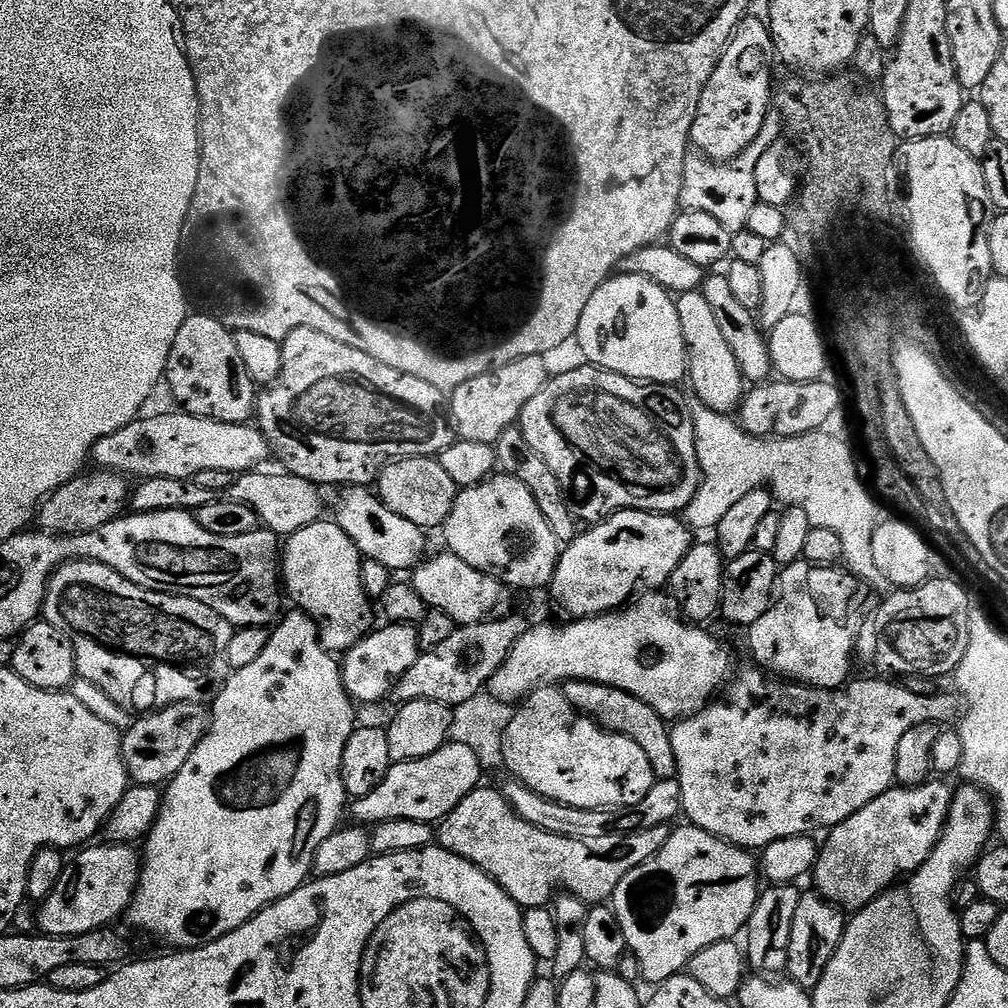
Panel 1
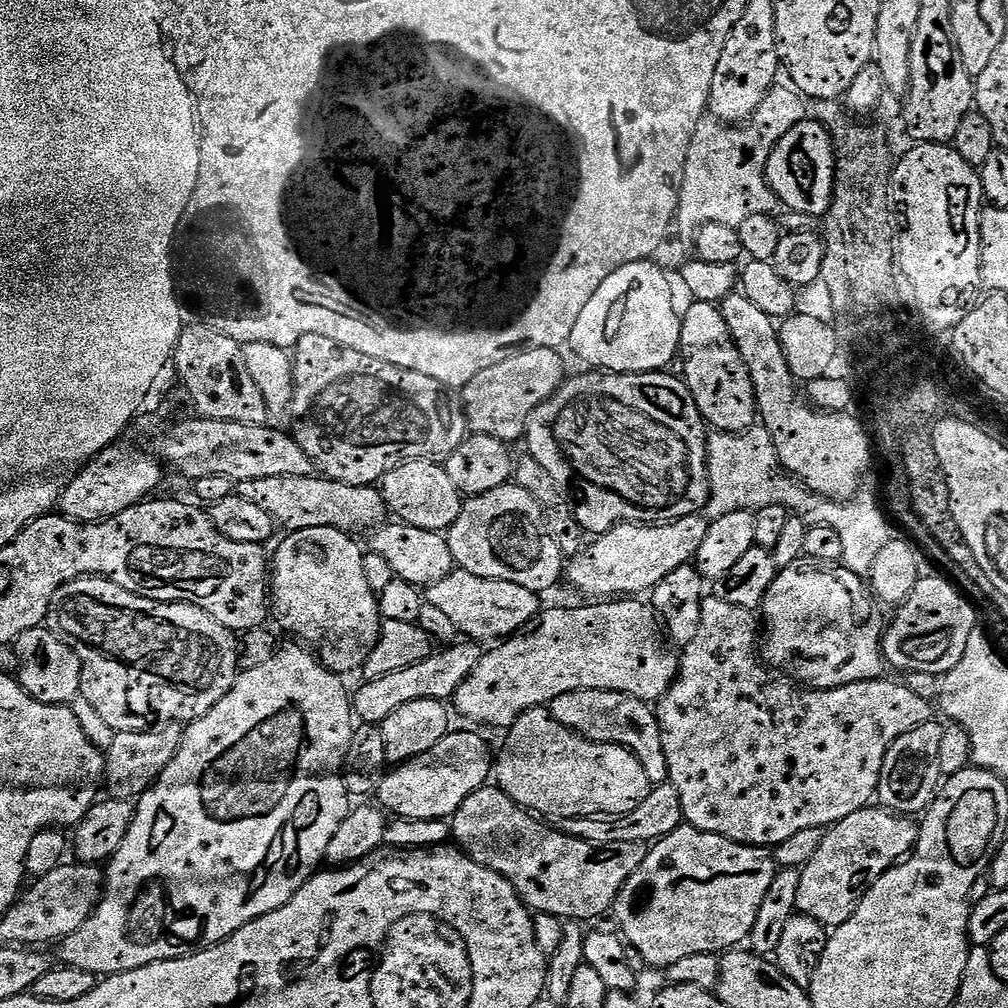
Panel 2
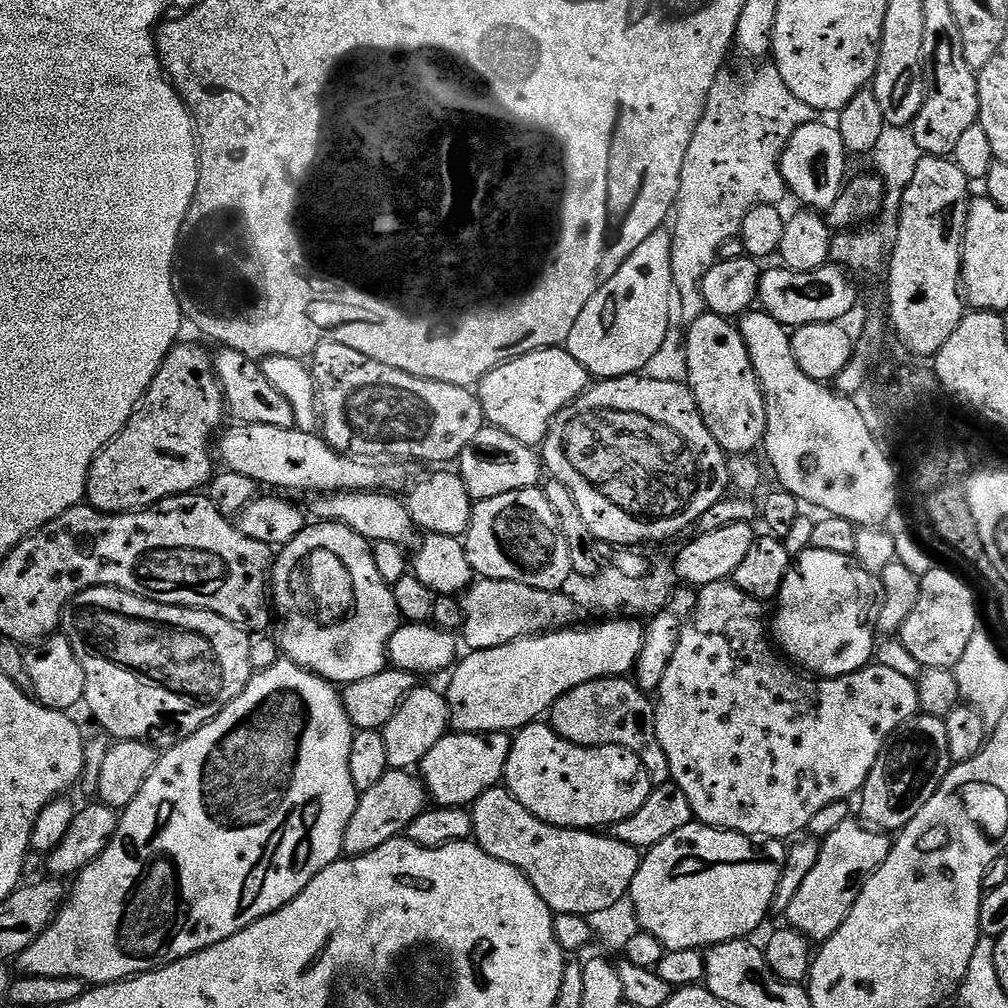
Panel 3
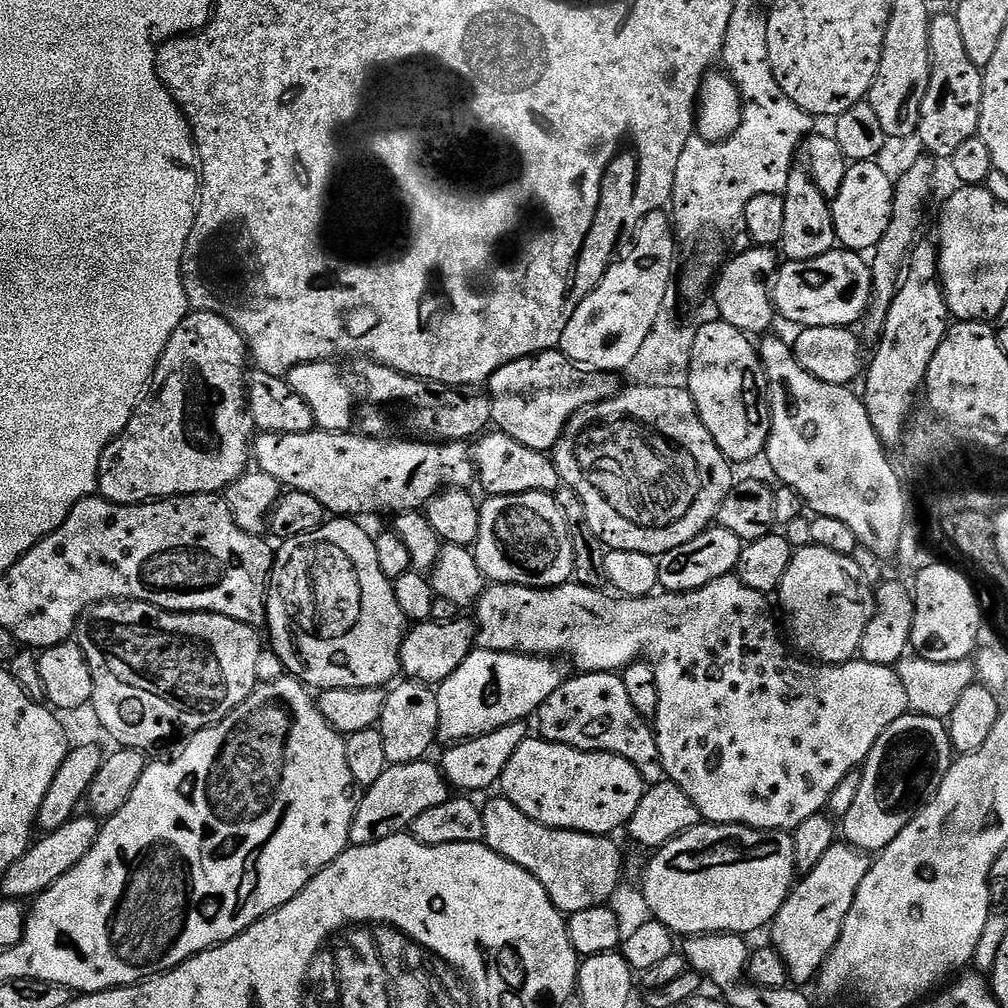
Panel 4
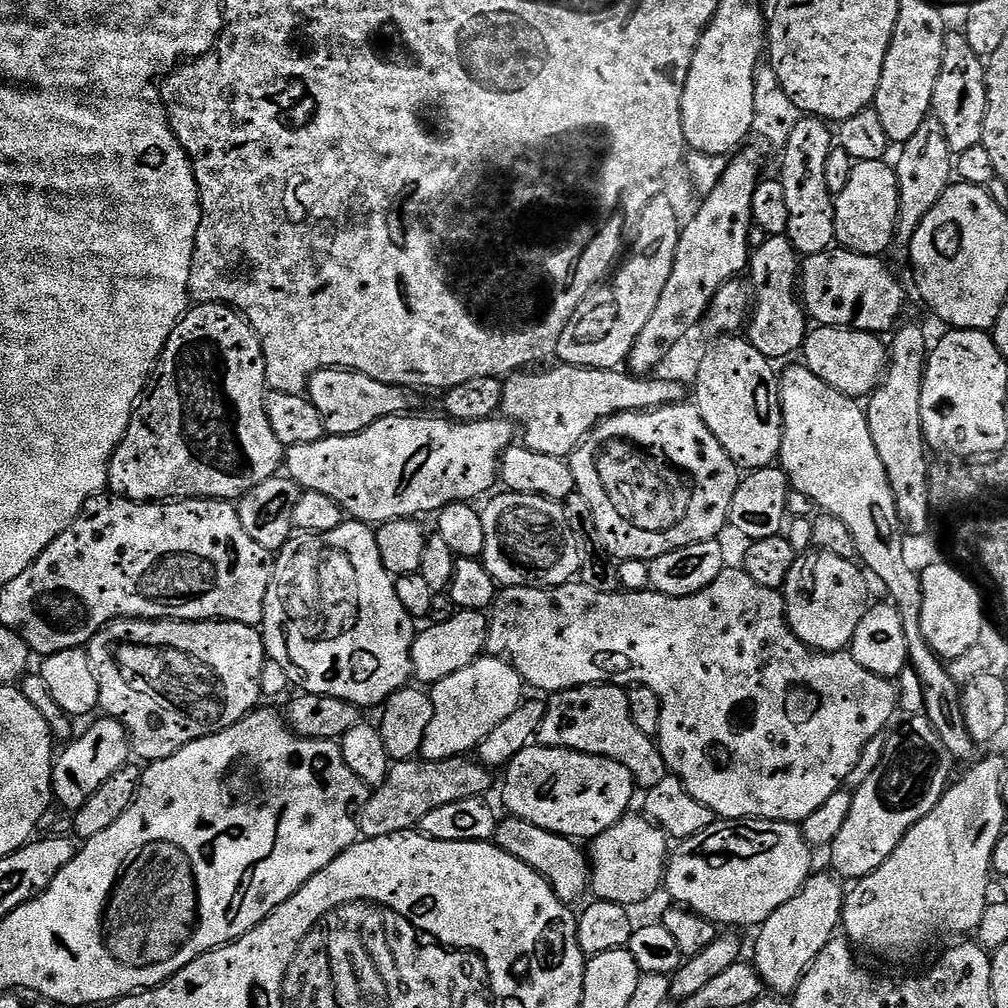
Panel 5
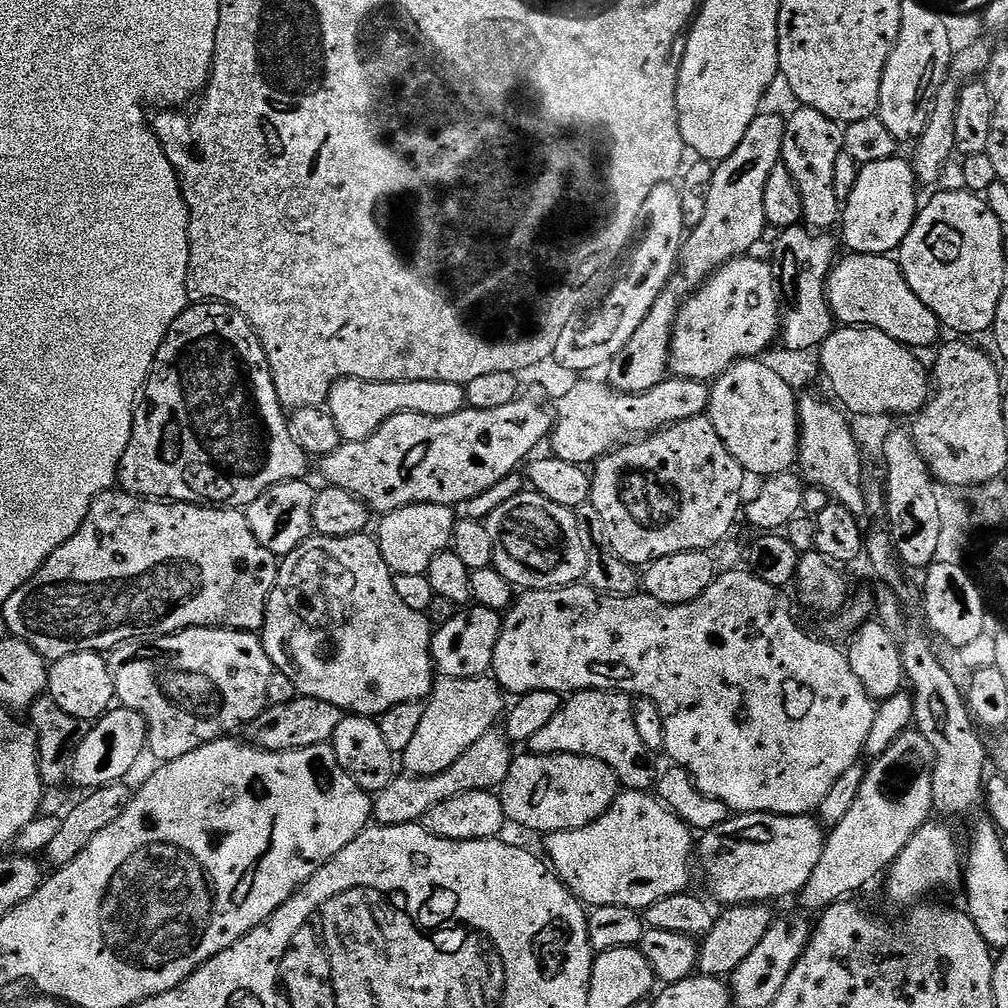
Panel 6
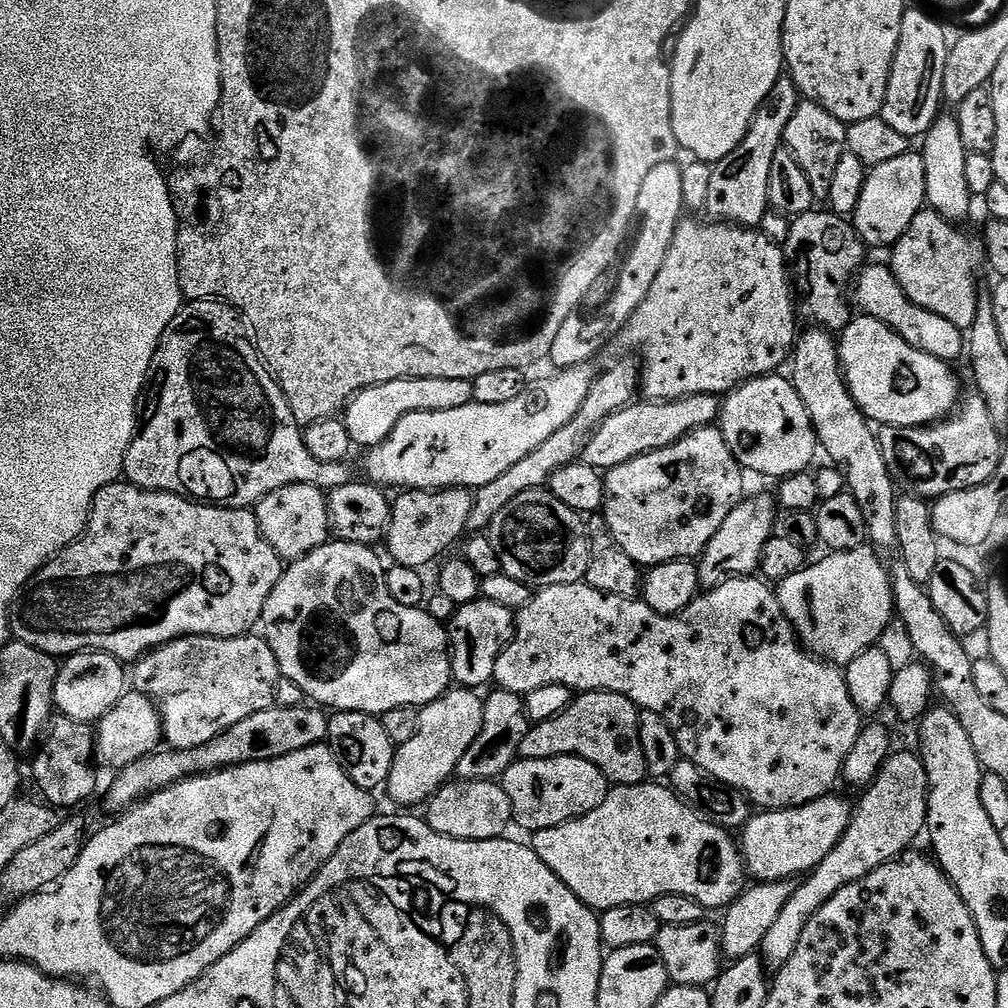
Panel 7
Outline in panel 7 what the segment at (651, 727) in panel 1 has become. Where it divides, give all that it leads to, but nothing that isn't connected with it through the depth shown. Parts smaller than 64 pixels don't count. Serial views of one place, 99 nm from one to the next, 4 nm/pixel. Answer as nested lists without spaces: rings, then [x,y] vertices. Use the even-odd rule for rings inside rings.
[[[586,692],[577,695],[572,704],[562,714],[554,718],[546,718],[546,722],[532,724],[528,729],[526,738],[522,738],[519,759],[521,760],[545,760],[555,756],[577,756],[586,762],[594,762],[598,770],[608,777],[616,786],[629,784],[642,784],[649,779],[646,766],[646,754],[642,754],[642,742],[638,738],[638,722],[641,709],[630,698],[626,698],[617,692]]]

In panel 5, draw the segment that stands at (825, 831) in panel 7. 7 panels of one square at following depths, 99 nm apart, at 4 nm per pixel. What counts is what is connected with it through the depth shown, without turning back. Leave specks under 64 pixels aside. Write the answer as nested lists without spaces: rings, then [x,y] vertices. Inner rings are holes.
[[[717,819],[702,834],[679,841],[671,849],[663,887],[679,907],[697,912],[717,926],[759,926],[778,906],[800,893],[814,872],[812,856],[799,823]]]

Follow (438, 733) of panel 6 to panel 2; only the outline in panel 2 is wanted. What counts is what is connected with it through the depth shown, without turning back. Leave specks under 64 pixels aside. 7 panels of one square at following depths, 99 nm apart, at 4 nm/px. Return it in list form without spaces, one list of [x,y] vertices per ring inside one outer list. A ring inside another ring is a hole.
[[[612,598],[607,602],[590,602],[594,604],[581,603],[576,608],[547,608],[541,611],[540,615],[532,621],[531,625],[519,632],[515,636],[507,637],[503,642],[497,643],[493,652],[485,651],[481,655],[478,666],[468,675],[466,682],[458,686],[454,697],[454,708],[464,716],[469,716],[472,720],[481,720],[484,724],[493,724],[501,730],[507,729],[514,723],[523,712],[531,708],[542,708],[551,705],[554,698],[562,694],[570,694],[574,690],[618,690],[631,696],[637,696],[649,702],[658,702],[670,690],[680,670],[680,661],[676,655],[671,652],[673,649],[666,643],[665,633],[662,631],[662,621],[651,603],[644,598]]]

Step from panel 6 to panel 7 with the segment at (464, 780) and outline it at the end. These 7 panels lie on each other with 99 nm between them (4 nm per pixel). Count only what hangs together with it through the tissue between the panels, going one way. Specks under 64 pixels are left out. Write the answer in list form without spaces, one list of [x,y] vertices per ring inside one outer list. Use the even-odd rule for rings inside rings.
[[[492,690],[484,702],[484,721],[478,738],[458,762],[456,776],[462,780],[499,781],[506,769],[519,757],[522,738],[526,738],[530,721],[524,708],[524,696],[518,692]]]

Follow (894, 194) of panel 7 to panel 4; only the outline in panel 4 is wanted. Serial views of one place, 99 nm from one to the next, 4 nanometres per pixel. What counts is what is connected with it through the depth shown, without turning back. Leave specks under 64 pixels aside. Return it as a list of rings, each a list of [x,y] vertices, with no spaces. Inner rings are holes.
[[[858,160],[849,163],[846,178],[842,178],[842,190],[830,201],[834,230],[839,247],[861,254],[871,253],[886,226],[890,226],[890,210],[894,202],[894,180],[876,160]]]

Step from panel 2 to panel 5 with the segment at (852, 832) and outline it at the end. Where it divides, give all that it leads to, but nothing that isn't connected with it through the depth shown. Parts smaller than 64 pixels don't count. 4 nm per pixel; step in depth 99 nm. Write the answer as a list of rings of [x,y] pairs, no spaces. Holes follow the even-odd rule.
[[[813,874],[802,886],[802,890],[790,902],[778,906],[766,922],[759,925],[756,936],[756,973],[764,980],[765,989],[791,997],[806,970],[822,954],[822,950],[837,935],[844,915],[846,888],[835,875]]]

